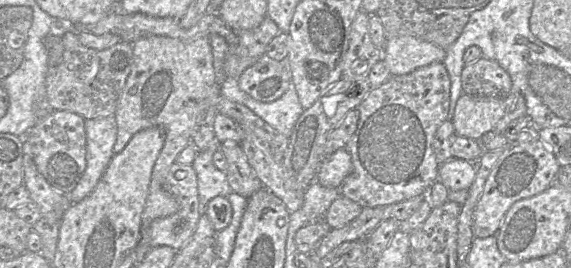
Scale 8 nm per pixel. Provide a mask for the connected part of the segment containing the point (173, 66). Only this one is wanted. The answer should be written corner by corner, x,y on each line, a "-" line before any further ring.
148,36
133,43
133,62
131,70
114,113
117,124
117,138
113,153
117,154
122,151
134,135
144,129
160,127
165,133
165,142
152,170
148,196
141,215
142,230
145,230
155,219
173,215
177,211
176,201
163,189
162,183
178,154
186,146
191,144
193,129
198,117
203,112
208,109
215,109
219,114
231,117
241,125
244,130
252,130
254,134
268,138
268,140
271,140
277,133
274,128
264,122
247,107
224,97
220,93
221,84
222,82
217,81
209,36
182,40
166,36

